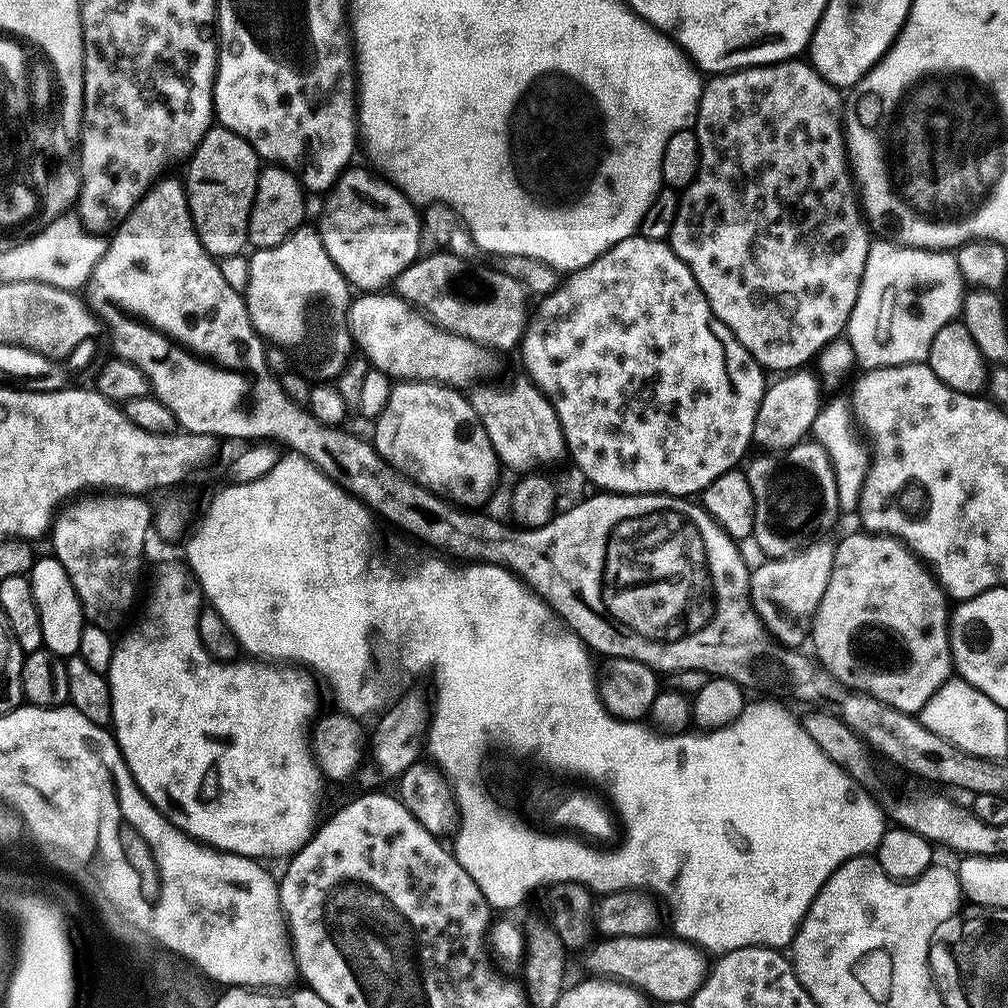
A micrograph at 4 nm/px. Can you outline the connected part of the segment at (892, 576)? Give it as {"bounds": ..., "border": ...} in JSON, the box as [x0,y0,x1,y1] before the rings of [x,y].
{"bounds":[810,531,954,714],"border":[[[859,531],[835,545],[829,584],[812,617],[810,644],[816,647],[815,659],[845,689],[878,698],[900,712],[916,714],[954,672],[948,644],[950,604],[935,576],[907,544],[895,536]]]}

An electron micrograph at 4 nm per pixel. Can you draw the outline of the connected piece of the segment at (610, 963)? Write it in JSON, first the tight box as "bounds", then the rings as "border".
{"bounds":[584,934,710,1004],"border":[[[653,934],[651,936],[613,936],[601,939],[601,944],[593,943],[587,949],[588,957],[584,964],[589,968],[591,975],[596,978],[617,978],[633,986],[639,986],[653,1001],[661,1000],[664,1004],[680,1004],[691,1001],[692,996],[704,984],[704,978],[710,971],[710,960],[695,943],[686,939],[677,938],[669,934]]]}

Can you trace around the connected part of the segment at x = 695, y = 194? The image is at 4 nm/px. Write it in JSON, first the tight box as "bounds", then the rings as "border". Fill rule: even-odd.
{"bounds":[670,58,870,369],"border":[[[800,58],[716,74],[705,83],[704,92],[700,95],[700,109],[696,112],[694,131],[700,143],[700,168],[696,171],[696,177],[679,193],[680,205],[670,237],[672,249],[675,250],[676,257],[683,260],[690,274],[694,274],[702,294],[710,302],[710,310],[736,335],[740,345],[758,361],[761,368],[799,369],[807,365],[804,363],[812,355],[813,359],[825,345],[837,339],[847,325],[848,316],[852,313],[852,307],[858,298],[860,279],[870,247],[870,232],[866,227],[865,217],[859,211],[836,212],[840,208],[840,195],[848,196],[851,192],[853,195],[854,192],[854,181],[850,175],[850,165],[844,147],[841,89],[819,76],[811,63]],[[756,292],[766,303],[777,304],[780,307],[777,312],[772,308],[762,309],[761,318],[772,320],[777,316],[782,323],[789,324],[792,328],[756,328]]]}

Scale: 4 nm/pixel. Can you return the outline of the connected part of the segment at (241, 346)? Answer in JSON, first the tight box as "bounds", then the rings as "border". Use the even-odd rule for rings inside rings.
{"bounds":[86,180,277,396],"border":[[[176,180],[166,181],[153,185],[136,203],[132,213],[120,221],[118,231],[108,240],[108,249],[94,266],[86,285],[87,309],[105,329],[110,327],[112,316],[126,318],[126,322],[132,321],[132,326],[142,328],[150,320],[140,314],[154,304],[156,324],[174,330],[186,344],[204,346],[208,356],[230,366],[240,364],[244,356],[244,362],[256,368],[256,394],[268,396],[272,394],[272,386],[268,392],[262,380],[270,378],[272,384],[277,377],[268,367],[264,357],[266,344],[254,330],[245,297],[230,290],[226,278],[222,278],[219,263],[202,246],[188,213],[185,185],[181,181],[180,184]],[[184,312],[188,312],[188,324]]]}

